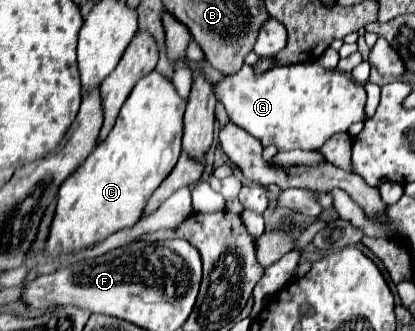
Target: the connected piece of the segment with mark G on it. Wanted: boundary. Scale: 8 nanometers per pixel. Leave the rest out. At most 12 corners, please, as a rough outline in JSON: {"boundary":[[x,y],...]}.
{"boundary":[[318,62],[252,64],[212,90],[280,152],[366,120],[366,90]]}

